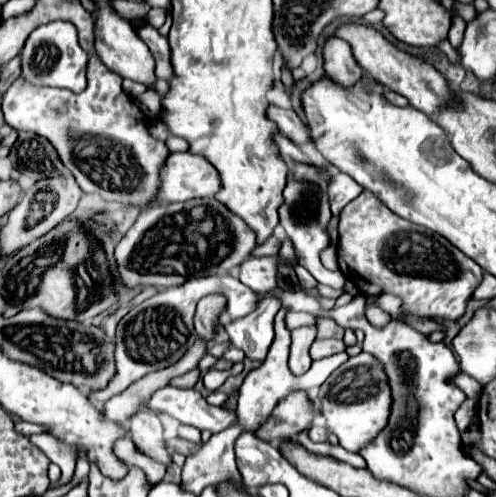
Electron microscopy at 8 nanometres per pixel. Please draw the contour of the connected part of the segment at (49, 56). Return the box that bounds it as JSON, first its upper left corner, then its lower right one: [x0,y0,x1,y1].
[22,20,88,92]

